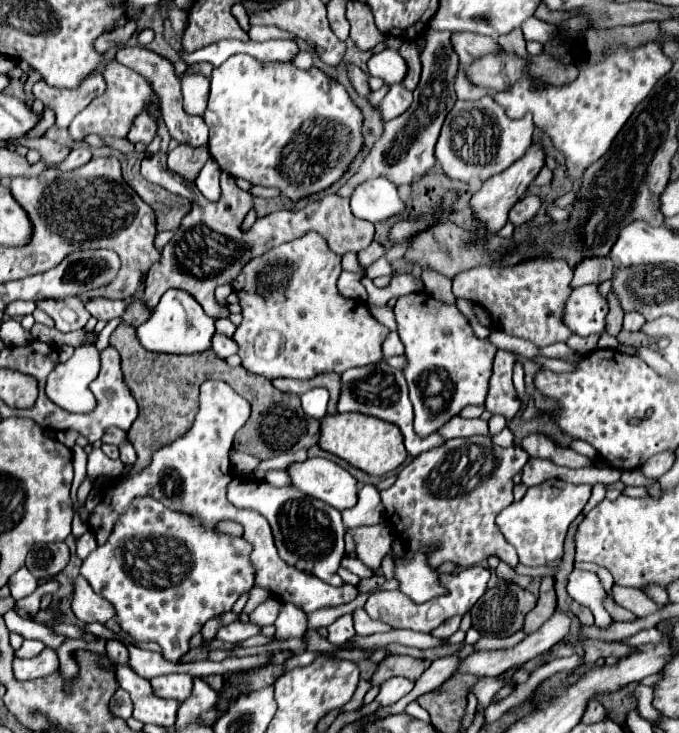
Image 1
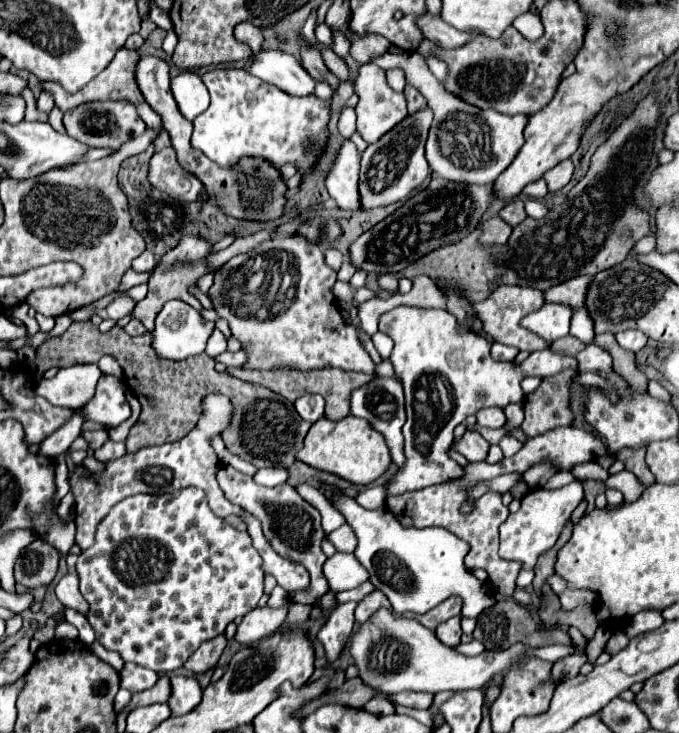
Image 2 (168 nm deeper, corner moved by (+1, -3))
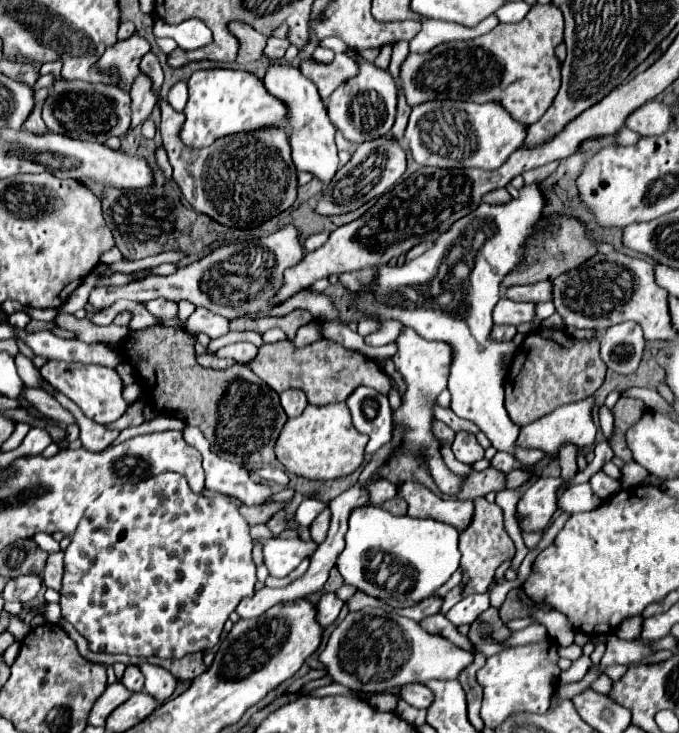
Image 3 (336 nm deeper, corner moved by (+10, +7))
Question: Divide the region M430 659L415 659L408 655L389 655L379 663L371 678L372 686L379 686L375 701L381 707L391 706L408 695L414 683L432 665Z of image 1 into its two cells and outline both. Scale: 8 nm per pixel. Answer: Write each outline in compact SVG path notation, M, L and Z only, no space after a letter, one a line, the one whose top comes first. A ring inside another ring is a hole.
M389 655L379 663L370 681L372 686L380 686L387 679L402 676L416 683L432 662L430 659L415 659L408 655Z
M392 677L384 681L384 684L380 684L379 693L375 701L377 701L381 707L394 705L394 703L398 703L400 699L408 695L414 686L413 681L409 681L407 677Z

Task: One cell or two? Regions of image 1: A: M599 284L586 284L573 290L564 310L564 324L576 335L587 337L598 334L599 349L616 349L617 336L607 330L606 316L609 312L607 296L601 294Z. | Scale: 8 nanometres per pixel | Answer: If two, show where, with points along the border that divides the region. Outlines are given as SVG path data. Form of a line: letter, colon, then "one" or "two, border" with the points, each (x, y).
A: one

